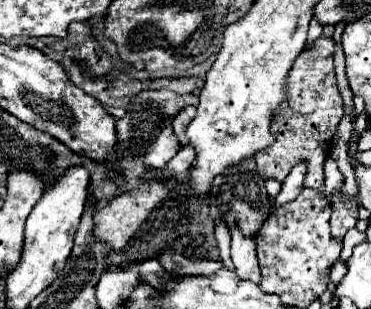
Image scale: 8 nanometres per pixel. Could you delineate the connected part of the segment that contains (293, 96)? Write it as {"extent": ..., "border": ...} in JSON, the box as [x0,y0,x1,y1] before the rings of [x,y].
{"extent":[255,35,345,189],"border":[[[321,35],[293,63],[293,69],[289,71],[287,97],[281,103],[281,109],[277,109],[273,117],[275,143],[269,149],[261,149],[255,153],[255,161],[261,177],[265,179],[273,177],[277,181],[283,181],[289,175],[291,167],[295,167],[301,161],[307,161],[309,173],[305,179],[305,187],[309,189],[323,187],[323,161],[329,155],[333,131],[337,129],[341,117],[345,115],[335,79],[333,47],[335,47],[333,37]]]}

